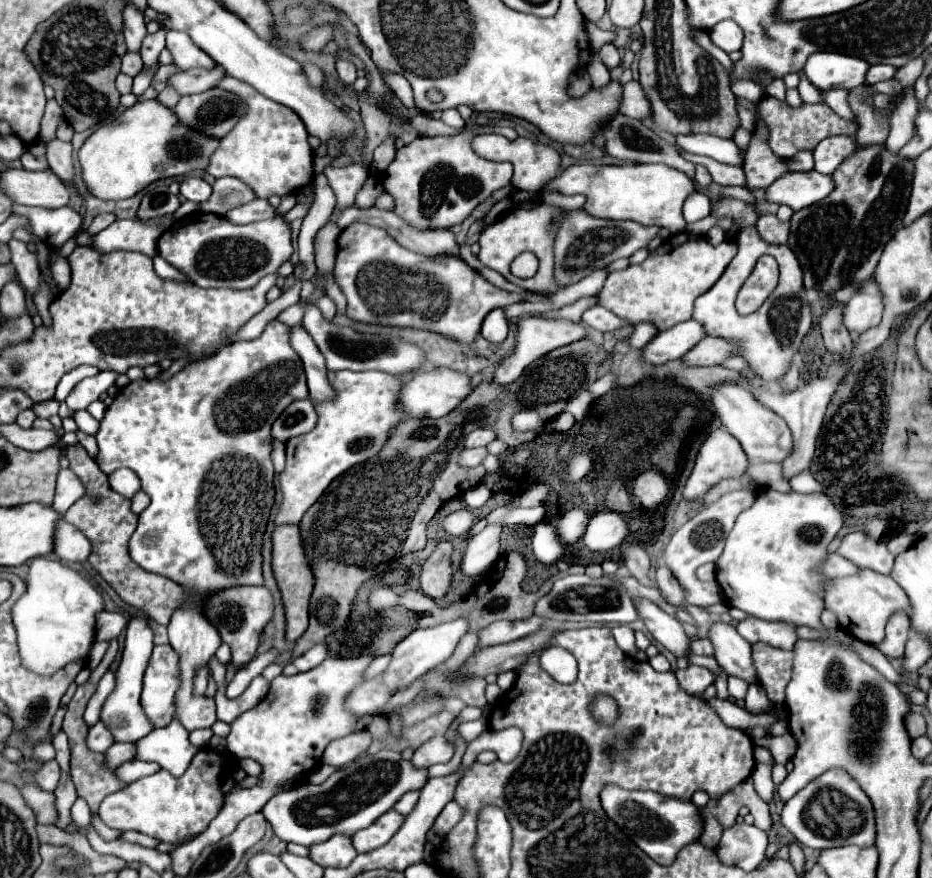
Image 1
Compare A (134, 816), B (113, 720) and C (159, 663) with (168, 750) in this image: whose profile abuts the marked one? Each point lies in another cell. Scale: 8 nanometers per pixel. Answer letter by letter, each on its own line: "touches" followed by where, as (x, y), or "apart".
A: touches (186, 768)
B: touches (144, 735)
C: touches (165, 725)

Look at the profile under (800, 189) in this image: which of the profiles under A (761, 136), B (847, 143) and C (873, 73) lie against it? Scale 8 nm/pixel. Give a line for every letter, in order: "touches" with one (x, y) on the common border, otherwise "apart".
A: touches (775, 179)
B: touches (821, 173)
C: apart

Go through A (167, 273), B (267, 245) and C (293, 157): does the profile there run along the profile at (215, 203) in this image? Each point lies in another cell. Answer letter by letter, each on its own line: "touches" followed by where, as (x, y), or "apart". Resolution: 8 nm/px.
A: apart
B: touches (211, 213)
C: touches (241, 180)

